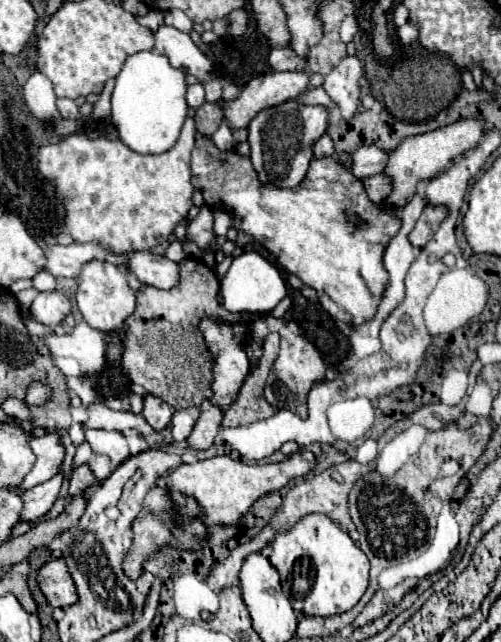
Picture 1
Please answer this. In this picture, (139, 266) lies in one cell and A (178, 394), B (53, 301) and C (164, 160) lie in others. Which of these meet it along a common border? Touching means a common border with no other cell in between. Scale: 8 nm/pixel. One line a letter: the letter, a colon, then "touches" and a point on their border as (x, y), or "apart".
A: touches (170, 287)
B: apart
C: touches (140, 250)

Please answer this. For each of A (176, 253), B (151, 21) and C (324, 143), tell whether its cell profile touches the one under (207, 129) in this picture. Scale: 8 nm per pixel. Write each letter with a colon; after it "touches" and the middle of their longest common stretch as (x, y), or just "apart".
A: apart
B: apart
C: apart

